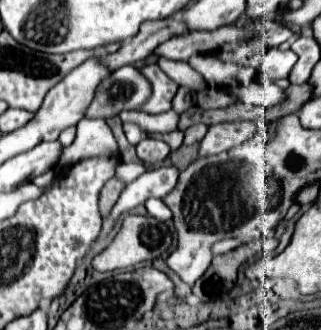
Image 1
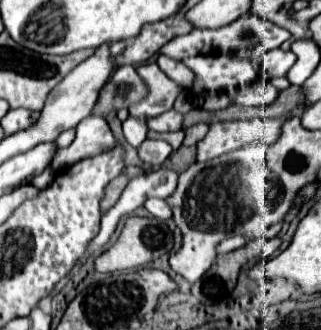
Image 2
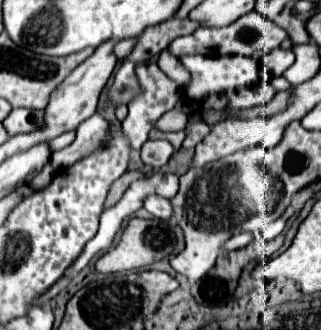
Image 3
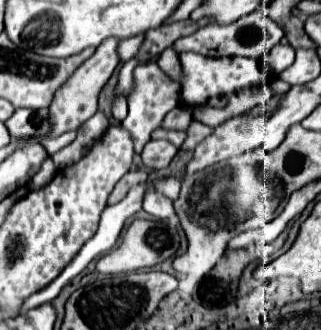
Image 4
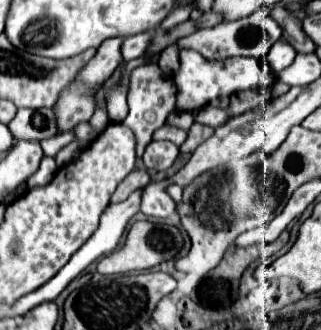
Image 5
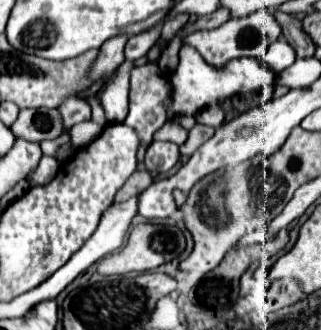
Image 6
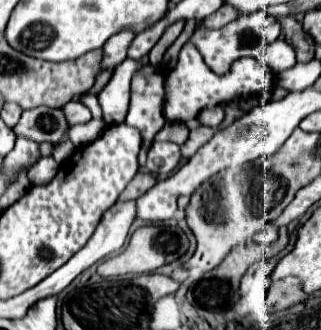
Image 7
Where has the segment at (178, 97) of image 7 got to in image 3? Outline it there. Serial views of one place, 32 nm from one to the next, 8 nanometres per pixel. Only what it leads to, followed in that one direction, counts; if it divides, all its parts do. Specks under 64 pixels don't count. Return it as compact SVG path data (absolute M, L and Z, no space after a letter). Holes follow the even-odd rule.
M184 56L180 62L190 70L192 80L184 86L184 94L190 100L202 100L212 92L226 92L240 86L252 86L260 82L260 68L256 60L246 56Z

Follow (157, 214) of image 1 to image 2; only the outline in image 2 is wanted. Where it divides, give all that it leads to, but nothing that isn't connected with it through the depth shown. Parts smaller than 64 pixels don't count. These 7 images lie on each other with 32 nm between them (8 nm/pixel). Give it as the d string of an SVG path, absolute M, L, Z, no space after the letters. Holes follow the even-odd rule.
M148 198L144 206L154 218L160 218L160 220L168 220L170 218L170 206L162 198Z

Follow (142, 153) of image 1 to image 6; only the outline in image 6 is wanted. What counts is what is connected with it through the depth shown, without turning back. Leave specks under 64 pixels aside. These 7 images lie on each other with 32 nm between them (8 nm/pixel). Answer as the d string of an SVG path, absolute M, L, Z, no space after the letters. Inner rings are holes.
M152 142L146 150L144 164L148 172L160 174L160 172L168 172L178 162L178 158L180 152L174 142Z

